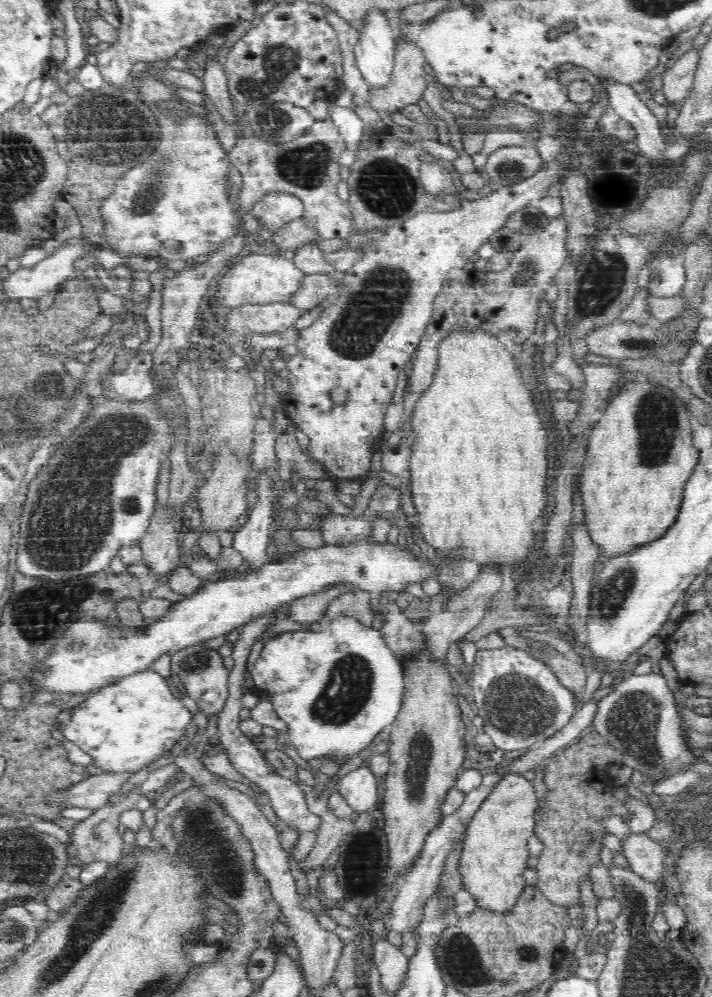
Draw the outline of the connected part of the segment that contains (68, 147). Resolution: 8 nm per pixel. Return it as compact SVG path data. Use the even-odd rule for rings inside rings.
M104 85L94 90L84 91L77 97L69 97L63 104L52 103L40 114L40 118L54 134L57 151L68 165L68 176L63 184L61 198L70 202L82 225L81 238L91 244L109 248L110 241L104 233L102 204L114 192L114 186L126 176L134 166L144 162L161 141L161 129L154 113L138 99L136 89Z

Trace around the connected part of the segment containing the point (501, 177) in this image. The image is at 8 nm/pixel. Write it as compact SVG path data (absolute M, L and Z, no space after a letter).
M504 146L497 148L487 157L485 172L495 190L512 186L536 174L542 158L533 146Z

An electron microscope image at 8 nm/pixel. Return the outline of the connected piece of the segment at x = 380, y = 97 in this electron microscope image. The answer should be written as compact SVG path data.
M398 37L395 40L393 58L392 74L389 76L388 83L385 84L384 88L372 88L380 89L380 92L372 92L372 96L376 94L374 96L376 100L370 100L370 104L372 104L370 107L374 110L380 110L380 112L398 112L398 108L416 104L429 85L430 79L426 72L428 61L425 60L424 53L421 52L420 48L413 46L413 44L407 44L405 40Z

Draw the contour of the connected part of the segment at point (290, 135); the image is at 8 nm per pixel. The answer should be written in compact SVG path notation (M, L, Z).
M274 102L272 108L284 112L290 122L284 126L284 131L288 132L270 134L270 138L272 138L270 142L282 144L282 142L294 140L294 138L302 136L304 131L308 130L307 128L310 128L314 124L315 118L310 115L308 109L302 108L301 106L292 105L289 102Z

